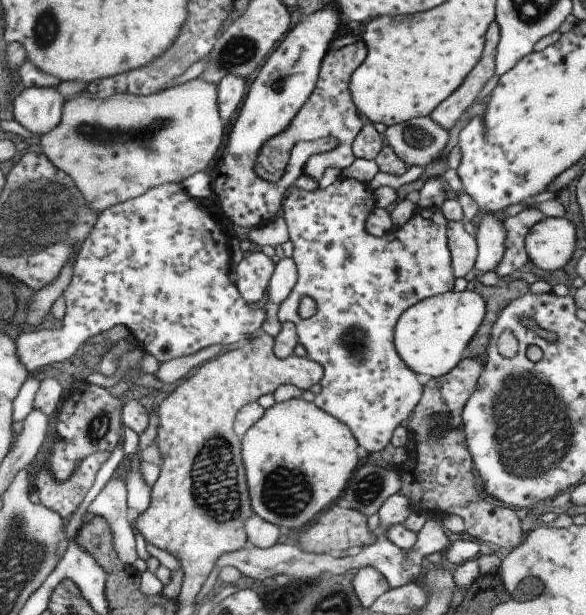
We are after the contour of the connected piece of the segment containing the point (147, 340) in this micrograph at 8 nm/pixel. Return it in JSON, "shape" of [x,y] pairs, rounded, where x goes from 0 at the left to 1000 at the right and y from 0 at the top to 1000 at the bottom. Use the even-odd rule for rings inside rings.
{"shape":[[[283,299],[282,302],[261,306],[232,324],[224,324],[218,328],[179,340],[172,346],[166,366],[159,369],[159,376],[135,408],[125,431],[128,446],[121,462],[109,476],[113,507],[106,533],[102,537],[65,537],[61,540],[36,541],[27,553],[31,580],[36,584],[38,593],[49,600],[51,608],[65,603],[65,600],[72,600],[72,597],[78,597],[78,593],[85,593],[85,590],[102,590],[102,587],[119,584],[147,553],[152,553],[157,546],[188,538],[188,535],[198,530],[217,532],[229,551],[234,553],[237,564],[263,577],[273,590],[334,576],[358,563],[399,561],[399,558],[410,558],[413,551],[428,551],[432,546],[445,541],[447,525],[456,517],[456,506],[451,506],[447,499],[430,502],[416,486],[411,473],[401,465],[401,460],[396,460],[392,450],[392,442],[396,441],[392,421],[396,392],[389,389],[389,380],[382,379],[382,372],[375,369],[375,363],[369,359],[365,350],[358,350],[346,337],[338,337],[338,328],[316,309],[312,299]]]}

